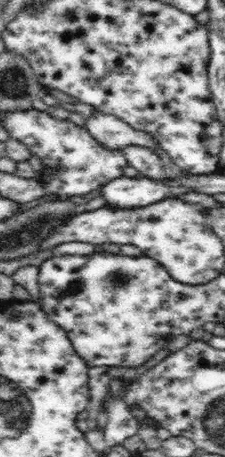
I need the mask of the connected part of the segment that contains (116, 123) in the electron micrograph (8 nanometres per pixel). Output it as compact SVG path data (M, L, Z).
M95 111L86 119L85 129L104 147L126 149L130 145L158 151L158 143L148 133L136 131L115 115Z

